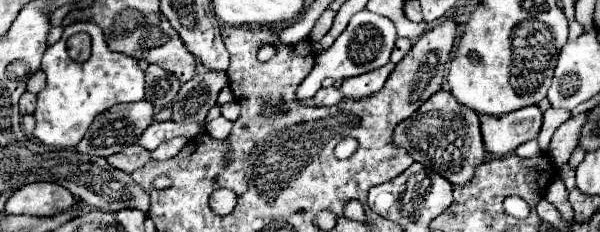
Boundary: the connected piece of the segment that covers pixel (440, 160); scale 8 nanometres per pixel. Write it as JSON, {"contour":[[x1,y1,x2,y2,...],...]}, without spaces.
{"contour":[[438,90,410,118,396,124,392,144,412,154,414,162,436,170,436,174,444,176,452,186,466,186,486,156,478,114,460,106,456,98,446,90]]}

